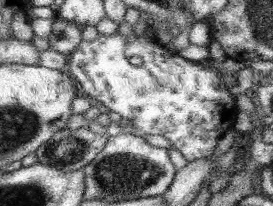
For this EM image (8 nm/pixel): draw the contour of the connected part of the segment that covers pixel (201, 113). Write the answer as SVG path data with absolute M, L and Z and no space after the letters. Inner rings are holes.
M118 30L113 35L99 33L96 39L83 40L75 51L69 54L67 73L86 97L109 112L115 111L123 119L129 119L131 127L136 127L140 133L163 135L169 139L173 149L179 151L183 161L197 161L211 157L217 152L217 141L235 125L238 113L235 97L226 88L219 70L185 59L175 54L174 50L156 42L156 39L152 41L144 36L137 37L135 33L125 37ZM135 55L141 59L140 65L131 63L131 57Z

